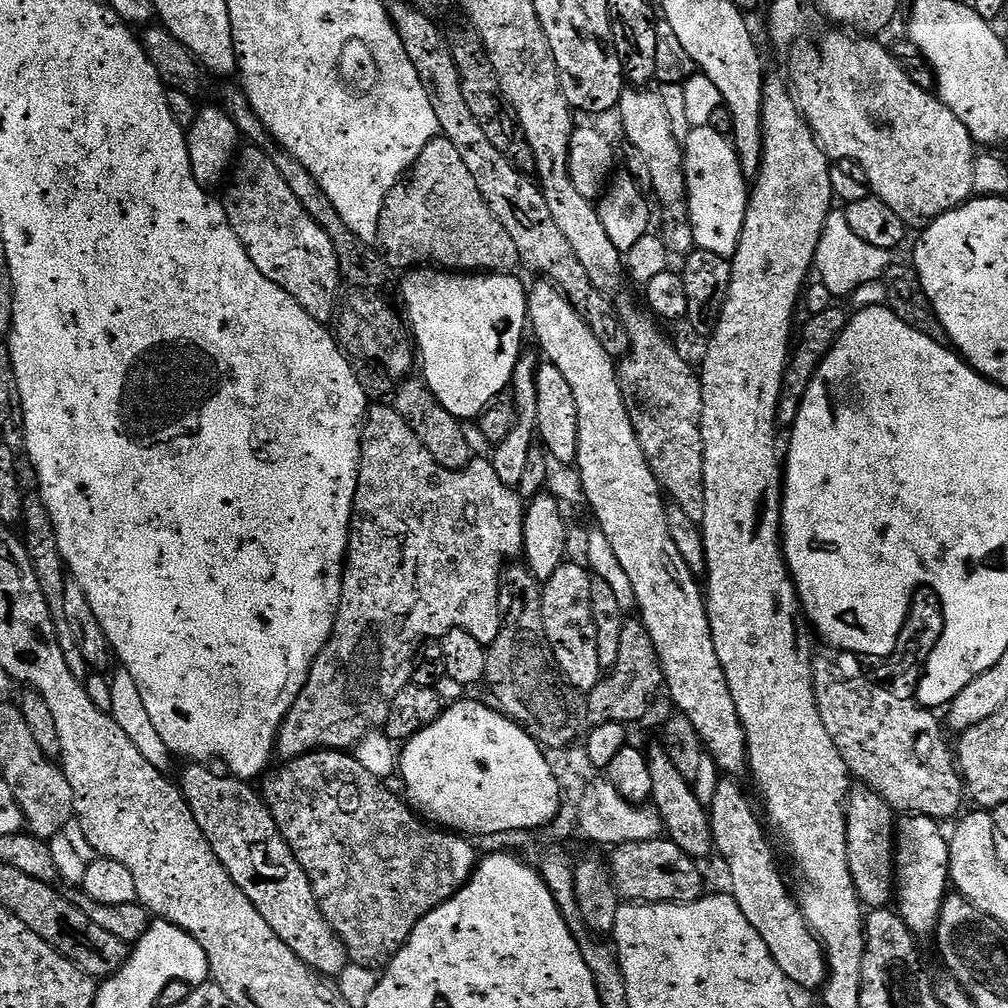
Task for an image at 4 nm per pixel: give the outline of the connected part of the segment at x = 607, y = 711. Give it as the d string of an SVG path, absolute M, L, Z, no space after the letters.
M632 618L625 619L618 649L618 662L603 677L600 685L593 692L587 693L586 696L586 700L589 700L588 716L592 719L591 723L598 725L609 722L628 722L628 719L632 715L635 717L638 712L638 708L636 710L636 688L663 689L664 687L664 672L660 668L660 659L654 650L654 638L650 638L650 630L646 630L644 621L639 618L633 618L633 620Z

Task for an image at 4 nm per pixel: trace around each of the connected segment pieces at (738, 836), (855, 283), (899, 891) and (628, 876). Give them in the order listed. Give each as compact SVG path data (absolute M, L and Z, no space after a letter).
M721 778L714 800L707 807L715 851L718 854L720 852L725 866L728 867L728 884L732 887L729 888L730 895L738 902L742 914L746 914L746 922L750 922L750 926L758 930L762 942L766 942L774 962L778 962L778 970L782 970L788 983L797 989L823 989L828 978L828 958L824 955L824 946L806 922L797 897L788 893L788 888L776 869L776 856L772 853L771 842L768 841L769 833L762 820L760 825L760 820L740 783L736 778Z
M834 210L826 218L826 226L822 230L822 238L818 242L814 272L819 283L830 290L833 298L851 297L858 286L866 286L866 282L874 282L883 277L885 270L894 263L892 252L882 250L878 246L870 246L870 242L862 242L854 230L850 230L850 222L846 222L843 211Z
M904 814L896 822L896 890L894 904L900 917L910 926L912 935L923 938L924 935L935 933L936 923L944 905L945 896L950 892L950 877L948 875L948 842L949 837L943 832L941 821L932 820L928 816L914 816Z
M669 838L618 844L611 852L612 881L625 901L641 904L693 904L705 895L704 876L699 868L701 865Z

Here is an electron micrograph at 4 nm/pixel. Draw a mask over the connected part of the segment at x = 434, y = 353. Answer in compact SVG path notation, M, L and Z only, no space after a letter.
M421 266L415 270L409 271L407 273L408 276L405 278L404 281L400 284L400 292L404 295L404 304L408 307L408 314L406 313L406 320L407 323L410 325L410 332L416 335L416 344L415 347L418 349L418 360L419 363L422 365L424 364L424 370L422 369L422 377L425 383L428 384L429 389L433 392L434 398L442 404L442 406L450 412L450 414L456 417L457 420L463 421L475 421L479 416L484 413L486 410L486 406L490 406L490 402L499 392L505 391L511 385L512 382L512 375L514 374L514 370L516 369L516 364L519 362L520 357L522 355L522 349L520 347L524 344L524 332L526 336L526 329L529 327L530 321L528 318L528 292L526 291L526 284L524 288L524 284L522 281L519 280L519 275L516 274L461 274L459 271L456 270L441 270L435 266Z

